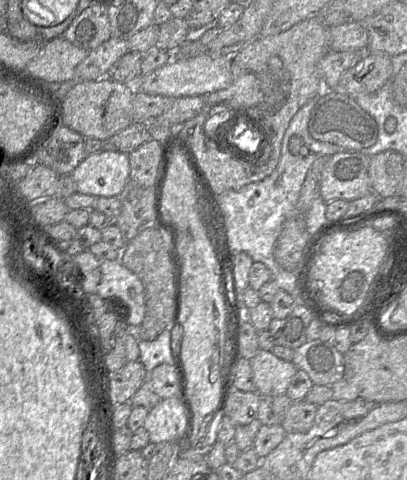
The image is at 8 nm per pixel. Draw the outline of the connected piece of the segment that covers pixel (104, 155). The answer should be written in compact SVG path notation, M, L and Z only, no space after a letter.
M102 150L88 155L71 173L76 192L117 197L130 180L129 154Z

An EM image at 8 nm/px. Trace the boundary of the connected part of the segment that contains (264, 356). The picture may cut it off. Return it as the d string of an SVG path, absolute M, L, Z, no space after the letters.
M259 348L250 360L252 382L260 396L276 396L286 393L297 367L278 358L271 351Z

